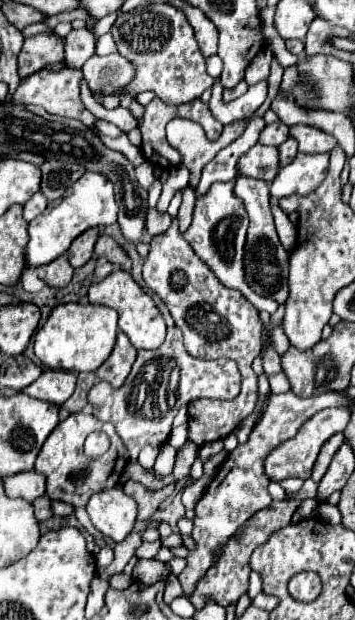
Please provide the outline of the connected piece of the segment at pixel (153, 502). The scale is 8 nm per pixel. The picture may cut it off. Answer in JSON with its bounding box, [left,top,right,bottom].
[123,480,175,521]

